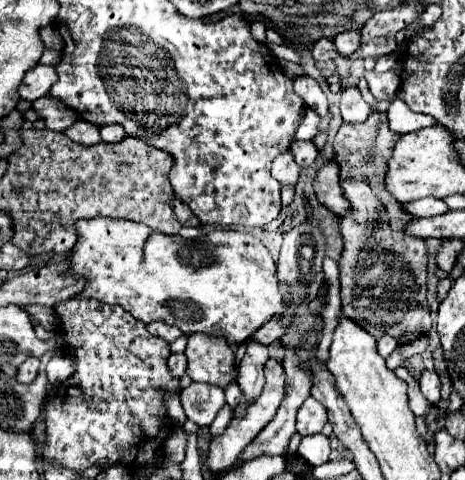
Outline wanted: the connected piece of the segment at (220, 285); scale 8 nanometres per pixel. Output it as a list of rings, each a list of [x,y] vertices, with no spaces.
[[[90,218],[76,222],[78,240],[70,250],[68,272],[86,280],[80,298],[94,298],[102,304],[120,304],[134,318],[144,324],[162,320],[178,326],[184,334],[204,332],[210,336],[224,336],[228,344],[248,340],[264,322],[276,314],[284,314],[284,302],[278,294],[276,266],[268,248],[248,232],[234,232],[234,242],[208,244],[206,240],[188,240],[182,236],[168,236],[132,220]]]

